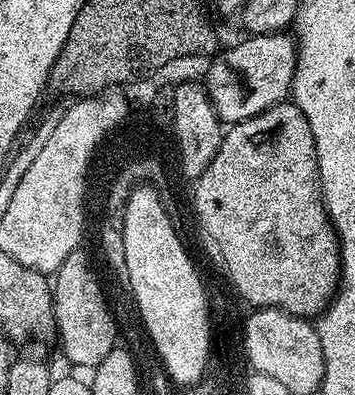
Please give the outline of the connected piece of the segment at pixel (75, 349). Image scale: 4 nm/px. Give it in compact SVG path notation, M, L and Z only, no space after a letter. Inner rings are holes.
M80 248L69 252L61 268L55 270L51 299L55 301L55 329L64 356L75 366L94 368L105 360L105 356L109 356L111 350L116 349L117 325L110 306L104 306L95 279L87 268L93 258L85 250Z

